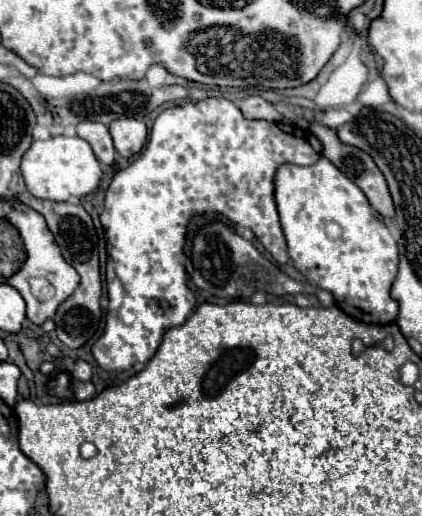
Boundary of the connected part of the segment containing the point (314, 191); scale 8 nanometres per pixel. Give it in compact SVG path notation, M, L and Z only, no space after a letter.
M321 157L315 165L281 165L275 175L275 201L281 217L281 227L287 239L287 253L293 265L307 277L307 281L331 291L337 305L353 319L361 323L385 325L393 323L397 317L397 301L391 299L389 291L397 275L399 251L393 235L383 225L383 221L371 209L365 193L347 179L331 161Z

